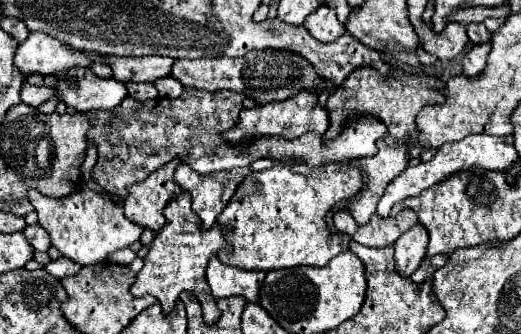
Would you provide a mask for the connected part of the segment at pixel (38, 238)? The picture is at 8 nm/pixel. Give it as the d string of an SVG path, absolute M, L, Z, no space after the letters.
M33 224L33 226L27 226L25 230L23 230L23 234L25 234L25 238L29 240L29 244L37 250L37 252L47 252L49 250L49 246L51 246L51 240L49 240L49 236L47 236L47 232L39 226L39 224Z

